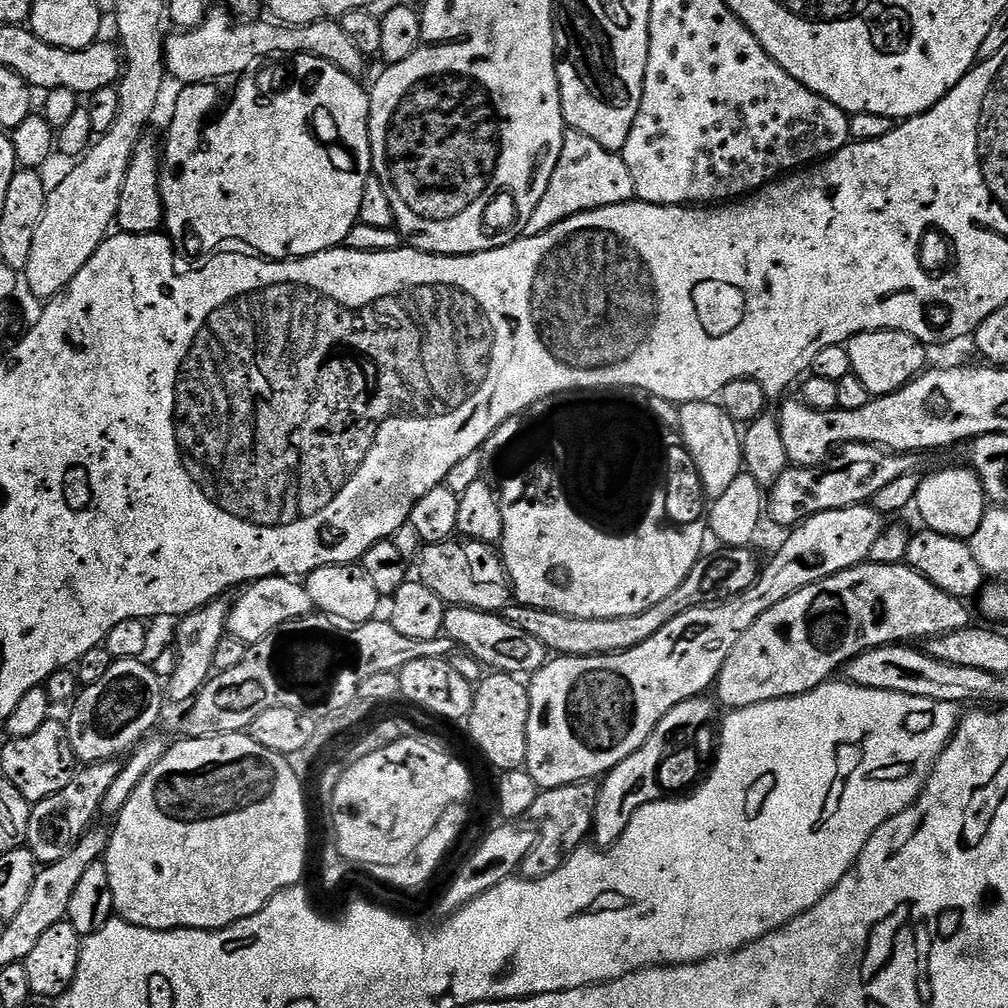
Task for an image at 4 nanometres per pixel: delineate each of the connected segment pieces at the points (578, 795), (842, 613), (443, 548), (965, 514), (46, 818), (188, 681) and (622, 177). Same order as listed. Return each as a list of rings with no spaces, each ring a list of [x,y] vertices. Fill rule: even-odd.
[[[583,780],[557,788],[545,788],[538,794],[530,813],[536,841],[518,869],[523,879],[541,880],[554,874],[554,870],[565,864],[570,853],[589,839],[599,794],[600,784],[596,780]]]
[[[865,562],[859,564],[857,568],[851,568],[845,572],[834,574],[825,580],[814,582],[810,586],[798,590],[798,594],[790,594],[790,598],[786,598],[786,602],[778,602],[778,606],[774,606],[774,610],[766,610],[766,614],[762,614],[762,618],[758,618],[758,622],[754,622],[754,626],[750,626],[750,630],[746,630],[746,634],[742,634],[742,638],[738,638],[738,646],[734,646],[734,650],[730,650],[730,654],[726,658],[726,662],[722,666],[722,670],[718,674],[714,685],[714,693],[716,692],[717,696],[715,696],[715,699],[721,705],[724,703],[726,706],[725,709],[735,710],[761,704],[762,702],[770,702],[771,700],[801,696],[810,690],[814,690],[819,684],[829,683],[835,677],[832,675],[839,668],[841,671],[849,660],[860,656],[863,652],[869,652],[871,648],[884,648],[888,644],[898,644],[901,642],[920,642],[916,640],[924,642],[929,638],[939,638],[950,634],[954,630],[962,630],[963,628],[969,627],[973,623],[973,620],[972,612],[967,608],[968,606],[965,601],[959,600],[957,596],[946,594],[946,590],[938,590],[938,586],[934,586],[934,582],[926,582],[926,578],[922,578],[922,574],[918,574],[913,568],[909,568],[907,563],[873,564],[871,562]]]
[[[463,538],[443,540],[441,544],[424,544],[419,551],[419,562],[420,583],[434,590],[445,605],[500,614],[513,599],[508,571],[504,569],[504,561],[500,559],[497,549],[491,544]]]
[[[971,467],[944,468],[924,476],[917,488],[914,509],[929,532],[946,534],[959,540],[968,540],[982,524],[986,511],[983,484]]]
[[[119,759],[84,764],[73,772],[70,782],[62,790],[58,790],[58,794],[31,805],[26,846],[34,854],[37,865],[62,862],[62,858],[66,858],[66,854],[70,854],[70,850],[78,846],[78,842],[93,827],[92,819],[97,819],[102,798],[106,798],[106,790],[110,790],[114,778],[118,778],[120,765]]]
[[[217,598],[210,601],[206,606],[191,612],[189,616],[179,617],[176,628],[176,665],[174,674],[167,677],[166,696],[169,701],[176,704],[187,705],[196,699],[196,696],[208,683],[215,669],[215,655],[220,642],[226,635],[228,623],[229,601],[224,598]]]
[[[565,131],[558,166],[554,166],[554,174],[550,178],[550,186],[546,186],[546,194],[542,194],[542,202],[538,202],[534,214],[530,214],[530,222],[526,222],[524,236],[546,234],[546,230],[558,226],[558,222],[566,222],[566,218],[574,218],[583,212],[629,203],[635,194],[634,178],[630,178],[623,155],[598,146],[598,142],[586,134]]]

